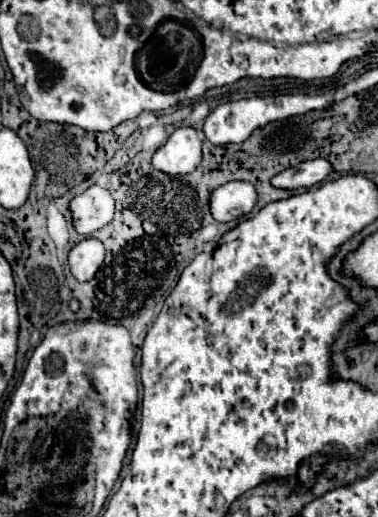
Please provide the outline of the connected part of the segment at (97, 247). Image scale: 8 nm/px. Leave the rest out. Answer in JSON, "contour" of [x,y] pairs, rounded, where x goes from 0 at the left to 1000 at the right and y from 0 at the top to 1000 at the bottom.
{"contour":[[[230,458],[209,466],[183,489],[183,516],[204,544],[235,544],[251,536],[278,497],[278,478],[262,462]]]}

